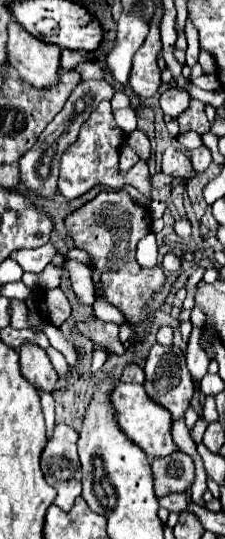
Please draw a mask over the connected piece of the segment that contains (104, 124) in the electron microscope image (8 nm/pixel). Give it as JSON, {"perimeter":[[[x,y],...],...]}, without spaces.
{"perimeter":[[[101,101],[99,107],[91,113],[87,123],[81,127],[79,137],[73,145],[67,147],[65,155],[61,157],[61,171],[59,171],[59,193],[67,199],[81,197],[87,193],[93,185],[107,185],[111,189],[117,189],[125,183],[133,185],[139,189],[147,199],[151,199],[151,181],[149,181],[149,169],[143,161],[133,165],[129,173],[123,177],[119,173],[119,151],[123,147],[123,131],[115,125],[113,113],[111,113],[111,103]]]}

